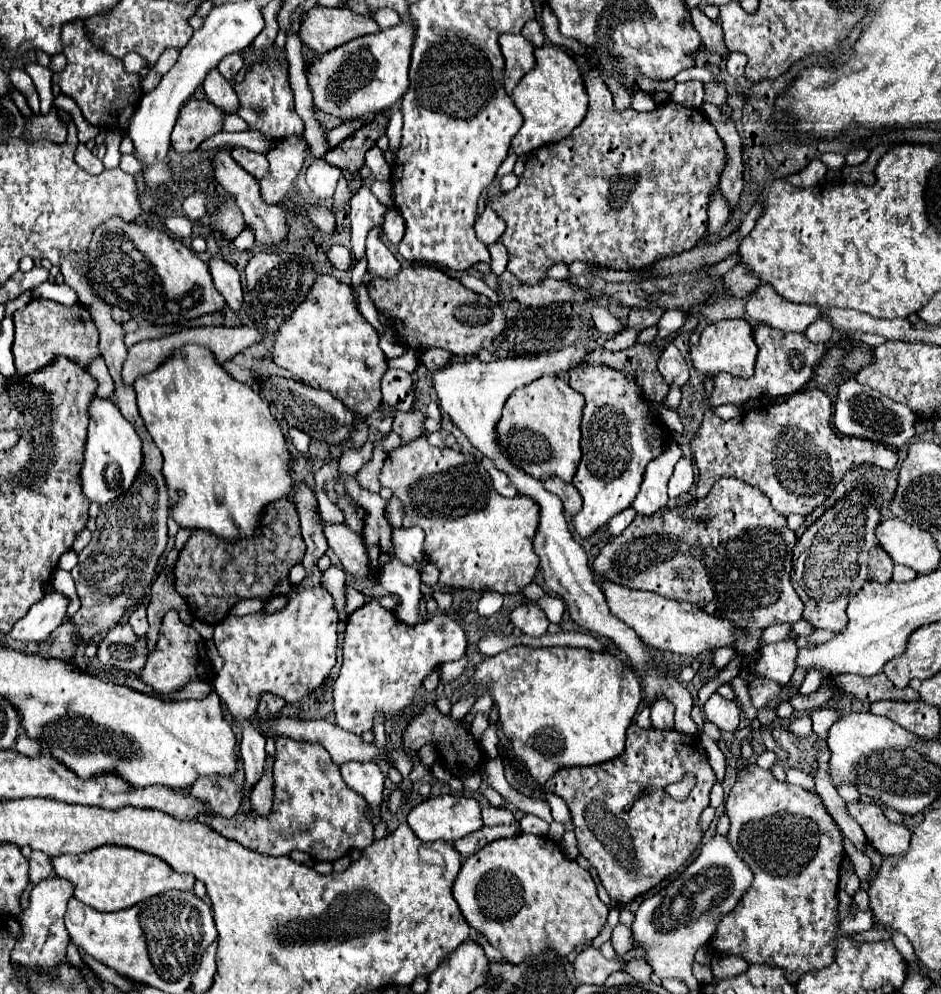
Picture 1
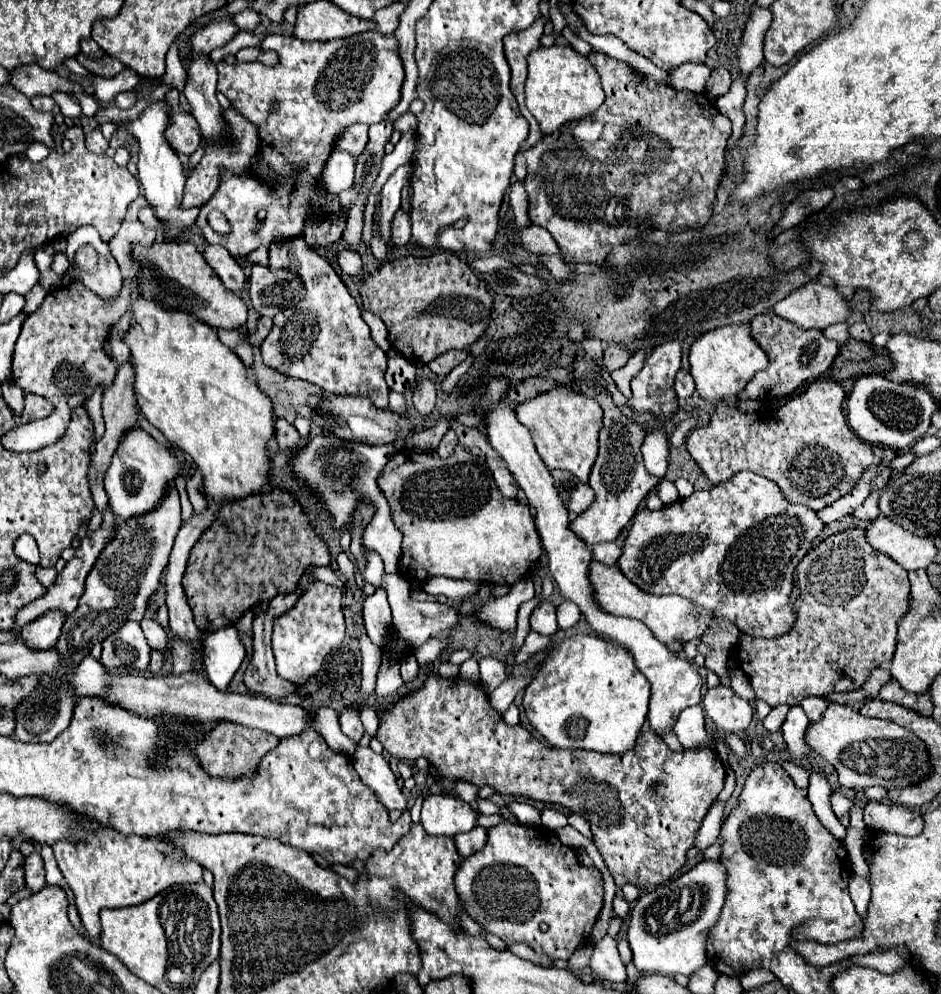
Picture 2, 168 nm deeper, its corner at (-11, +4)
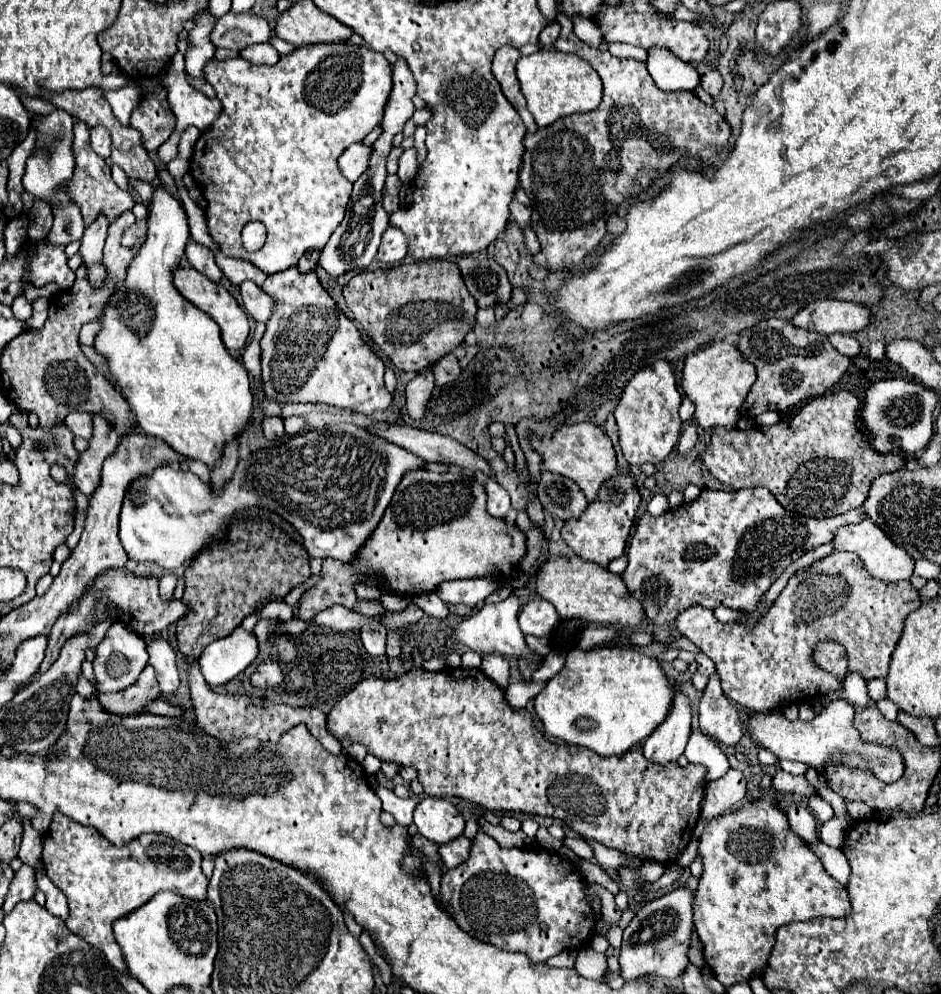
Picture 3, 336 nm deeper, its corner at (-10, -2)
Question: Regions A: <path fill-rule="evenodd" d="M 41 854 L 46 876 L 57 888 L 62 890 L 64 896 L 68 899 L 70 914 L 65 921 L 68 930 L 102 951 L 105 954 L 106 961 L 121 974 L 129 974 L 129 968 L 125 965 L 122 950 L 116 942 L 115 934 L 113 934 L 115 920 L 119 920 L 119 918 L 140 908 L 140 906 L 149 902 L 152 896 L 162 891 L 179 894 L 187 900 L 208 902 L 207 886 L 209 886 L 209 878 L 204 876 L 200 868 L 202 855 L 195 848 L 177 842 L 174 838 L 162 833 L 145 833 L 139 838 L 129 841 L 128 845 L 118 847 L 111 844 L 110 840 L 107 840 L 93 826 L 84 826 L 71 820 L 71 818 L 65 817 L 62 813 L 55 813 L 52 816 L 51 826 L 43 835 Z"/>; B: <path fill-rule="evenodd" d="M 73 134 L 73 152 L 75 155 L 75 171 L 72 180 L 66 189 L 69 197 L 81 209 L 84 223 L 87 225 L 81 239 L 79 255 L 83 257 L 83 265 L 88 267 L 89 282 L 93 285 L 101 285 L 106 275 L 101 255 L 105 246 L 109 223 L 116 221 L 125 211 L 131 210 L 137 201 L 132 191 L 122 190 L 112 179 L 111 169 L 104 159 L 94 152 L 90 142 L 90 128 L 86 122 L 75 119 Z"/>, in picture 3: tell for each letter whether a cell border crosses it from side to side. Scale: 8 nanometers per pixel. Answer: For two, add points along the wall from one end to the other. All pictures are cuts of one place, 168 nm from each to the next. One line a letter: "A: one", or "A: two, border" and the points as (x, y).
A: one
B: two, border (109, 222), (101, 213), (87, 225)

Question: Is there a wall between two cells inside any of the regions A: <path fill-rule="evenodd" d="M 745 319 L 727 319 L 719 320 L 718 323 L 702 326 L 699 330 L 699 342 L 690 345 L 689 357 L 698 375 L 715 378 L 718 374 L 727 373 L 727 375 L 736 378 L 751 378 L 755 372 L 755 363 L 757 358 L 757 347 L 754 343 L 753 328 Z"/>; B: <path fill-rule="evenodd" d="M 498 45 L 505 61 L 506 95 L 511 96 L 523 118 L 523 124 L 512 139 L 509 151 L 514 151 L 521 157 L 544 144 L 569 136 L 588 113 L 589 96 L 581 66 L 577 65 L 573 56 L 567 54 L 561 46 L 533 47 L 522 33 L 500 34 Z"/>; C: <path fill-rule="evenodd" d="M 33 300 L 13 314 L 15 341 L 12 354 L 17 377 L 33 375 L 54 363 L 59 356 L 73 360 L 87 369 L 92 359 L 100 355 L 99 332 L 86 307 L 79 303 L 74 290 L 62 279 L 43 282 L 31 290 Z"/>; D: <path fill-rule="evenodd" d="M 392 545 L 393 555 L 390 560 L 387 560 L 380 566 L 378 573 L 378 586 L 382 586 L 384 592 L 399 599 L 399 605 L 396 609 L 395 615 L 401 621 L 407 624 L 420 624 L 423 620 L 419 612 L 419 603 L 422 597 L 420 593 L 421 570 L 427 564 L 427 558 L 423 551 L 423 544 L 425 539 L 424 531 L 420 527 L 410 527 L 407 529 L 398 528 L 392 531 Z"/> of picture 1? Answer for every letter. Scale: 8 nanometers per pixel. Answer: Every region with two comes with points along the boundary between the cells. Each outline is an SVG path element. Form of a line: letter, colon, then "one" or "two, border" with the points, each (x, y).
A: one
B: two, border (535, 47), (533, 50), (534, 63), (515, 85), (511, 95)
C: two, border (34, 296), (53, 299), (64, 305), (78, 303)
D: two, border (393, 555), (407, 563), (420, 570)

